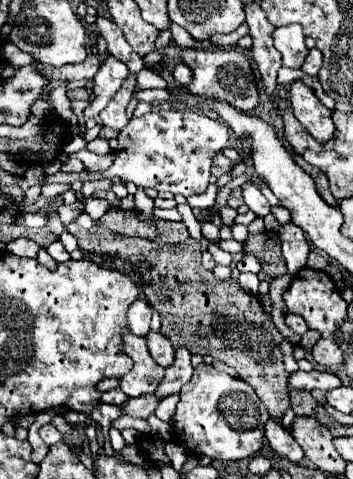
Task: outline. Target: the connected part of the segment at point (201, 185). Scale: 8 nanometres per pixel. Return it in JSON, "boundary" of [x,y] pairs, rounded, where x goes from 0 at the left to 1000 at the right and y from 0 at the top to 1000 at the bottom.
{"boundary":[[[544,230],[419,234],[397,246],[374,246],[334,276],[323,342],[300,359],[249,363],[235,357],[229,363],[212,363],[167,357],[150,367],[130,365],[130,382],[204,382],[238,363],[238,380],[280,376],[295,367],[346,372],[357,380],[385,384],[391,392],[436,392],[448,401],[487,401],[516,409],[572,405],[595,380],[601,334],[640,309],[646,288],[646,263],[618,246],[555,238]]]}

